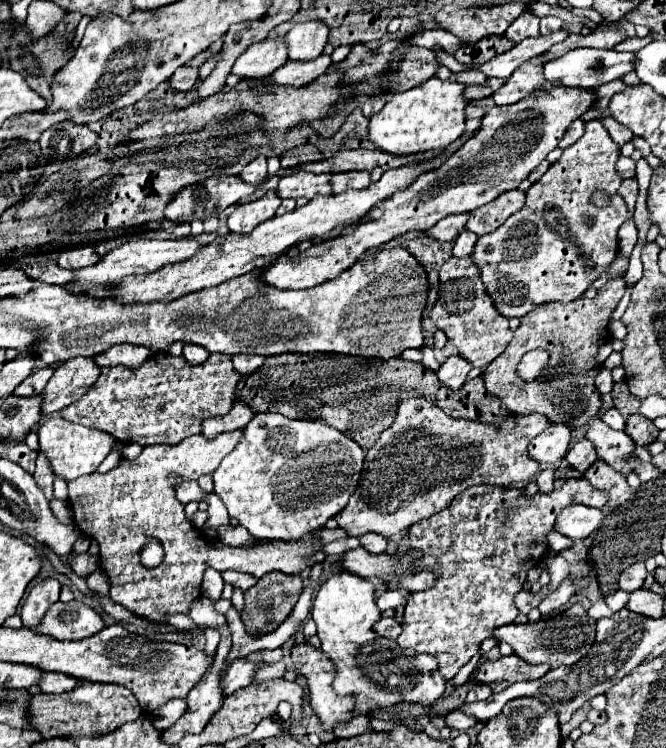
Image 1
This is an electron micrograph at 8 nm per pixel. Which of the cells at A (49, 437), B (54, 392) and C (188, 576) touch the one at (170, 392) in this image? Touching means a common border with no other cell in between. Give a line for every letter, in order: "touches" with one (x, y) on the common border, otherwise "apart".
A: touches (87, 427)
B: touches (83, 395)
C: touches (172, 444)

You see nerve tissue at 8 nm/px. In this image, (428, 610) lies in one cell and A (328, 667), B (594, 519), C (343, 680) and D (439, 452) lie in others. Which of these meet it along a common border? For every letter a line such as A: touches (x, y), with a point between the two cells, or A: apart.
A: apart
B: touches (569, 505)
C: touches (424, 653)
D: touches (460, 493)

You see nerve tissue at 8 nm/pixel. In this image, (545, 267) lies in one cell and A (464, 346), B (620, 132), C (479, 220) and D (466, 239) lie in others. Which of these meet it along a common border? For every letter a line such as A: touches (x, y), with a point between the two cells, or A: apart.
A: touches (484, 290)
B: touches (609, 133)
C: touches (506, 218)
D: touches (474, 245)

